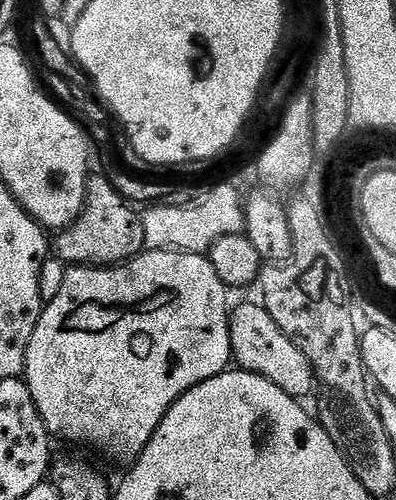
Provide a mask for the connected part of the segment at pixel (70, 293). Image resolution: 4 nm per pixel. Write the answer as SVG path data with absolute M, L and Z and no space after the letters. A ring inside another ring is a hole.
M144 250L137 256L118 266L71 266L66 269L63 281L55 292L55 297L48 299L43 305L43 313L37 322L37 330L33 330L33 338L27 351L27 367L25 383L31 392L33 402L43 419L43 425L52 437L60 436L71 444L88 444L115 460L134 462L149 446L157 426L165 418L165 414L193 386L213 378L217 374L228 371L232 363L231 354L231 321L229 319L229 303L227 285L217 278L217 270L213 270L210 259L198 252L177 252L174 250Z

